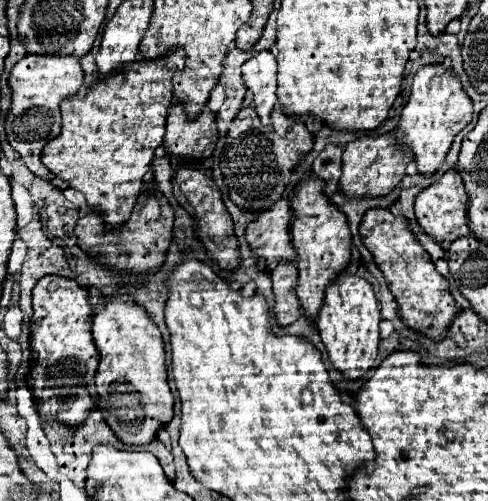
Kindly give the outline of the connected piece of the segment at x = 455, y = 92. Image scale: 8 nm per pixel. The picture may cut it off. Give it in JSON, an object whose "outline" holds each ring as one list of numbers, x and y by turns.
{"outline":[[442,64,424,66,414,76,412,94,408,104,402,110,398,130,396,130,396,142,410,148,412,156,418,164,418,174,432,176,440,170,454,136,468,126,472,120,472,100,462,90,462,84,452,68,444,68]]}

